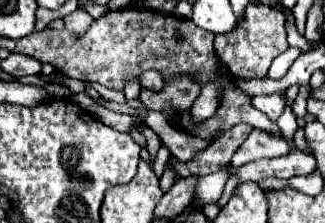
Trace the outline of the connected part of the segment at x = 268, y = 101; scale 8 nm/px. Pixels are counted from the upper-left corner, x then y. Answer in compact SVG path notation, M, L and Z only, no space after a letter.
M264 94L264 96L254 96L252 98L252 104L258 108L258 110L262 110L270 120L278 120L280 118L280 114L282 114L282 110L284 110L284 100L282 100L282 96L278 96L278 94Z

